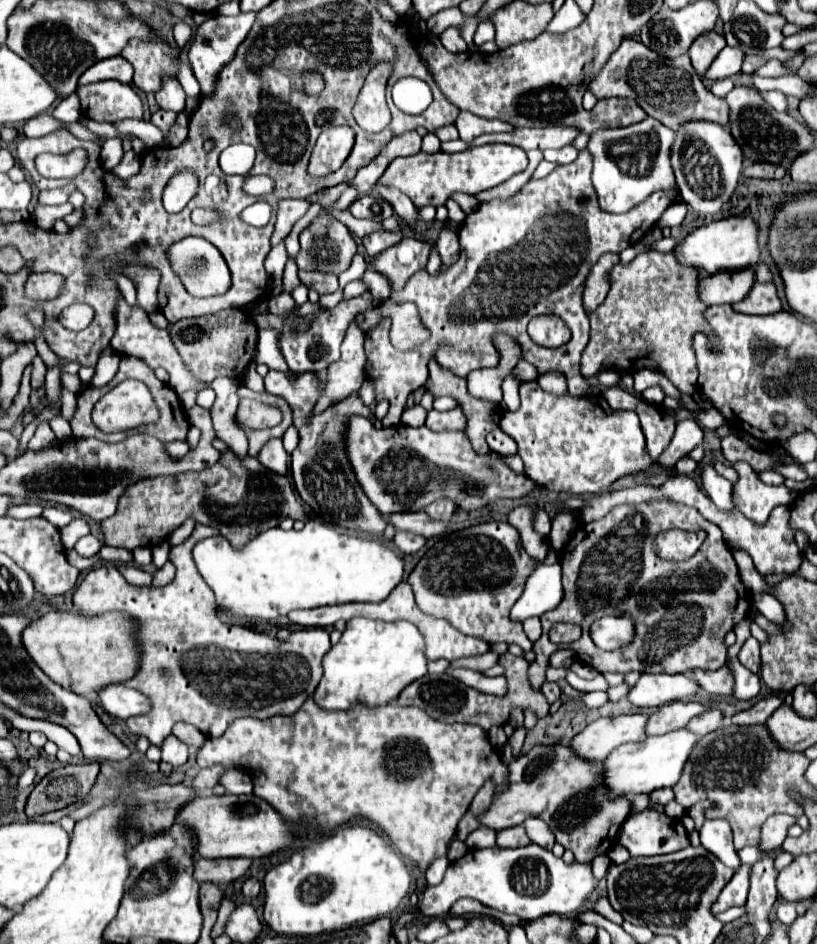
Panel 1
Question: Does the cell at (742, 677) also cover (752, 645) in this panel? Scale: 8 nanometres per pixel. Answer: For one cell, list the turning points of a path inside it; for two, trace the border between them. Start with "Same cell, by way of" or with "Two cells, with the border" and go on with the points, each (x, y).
Two cells, with the border (738, 658), (739, 662), (741, 662), (741, 664), (743, 664), (745, 668), (748, 668), (751, 672), (754, 672), (755, 674), (759, 674)

